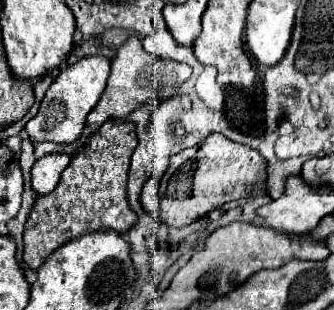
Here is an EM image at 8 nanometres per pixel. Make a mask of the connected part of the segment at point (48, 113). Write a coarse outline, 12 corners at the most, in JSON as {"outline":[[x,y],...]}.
{"outline":[[85,56],[61,68],[31,142],[75,142],[105,92],[111,60]]}

